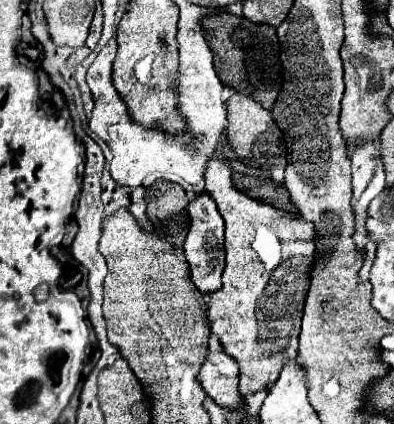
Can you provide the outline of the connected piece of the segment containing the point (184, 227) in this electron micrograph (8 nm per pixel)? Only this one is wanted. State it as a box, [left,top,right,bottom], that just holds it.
[145,181,189,249]

